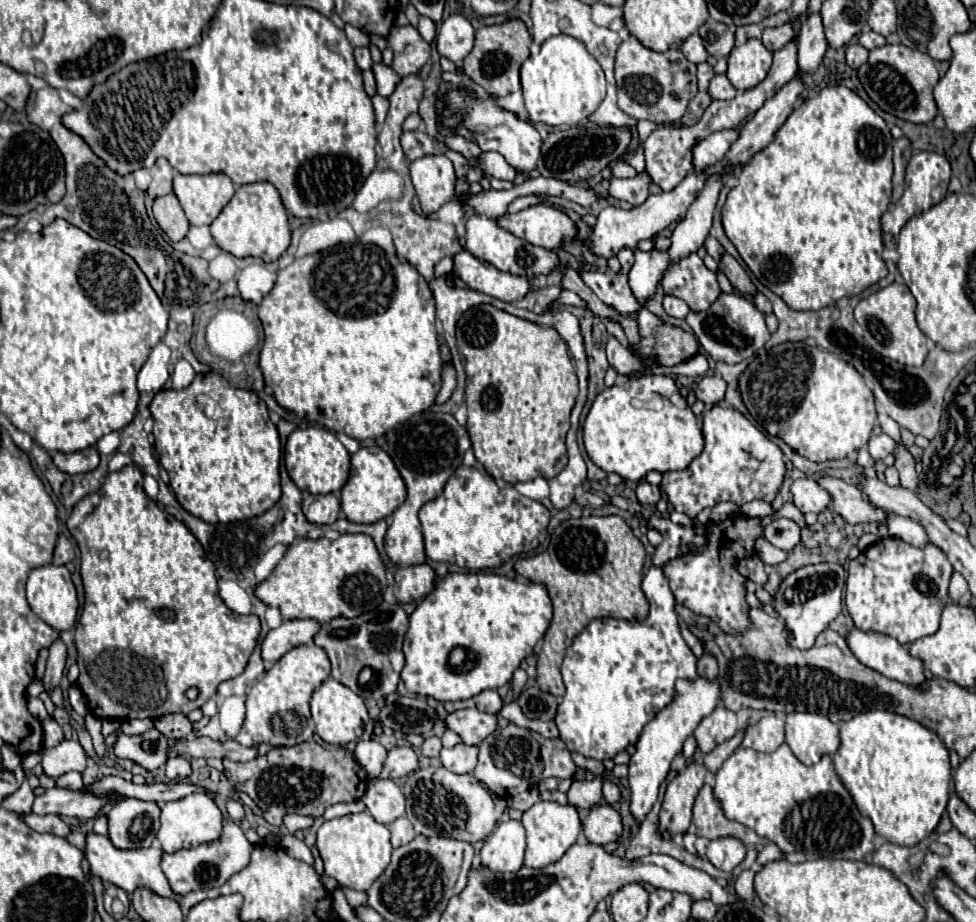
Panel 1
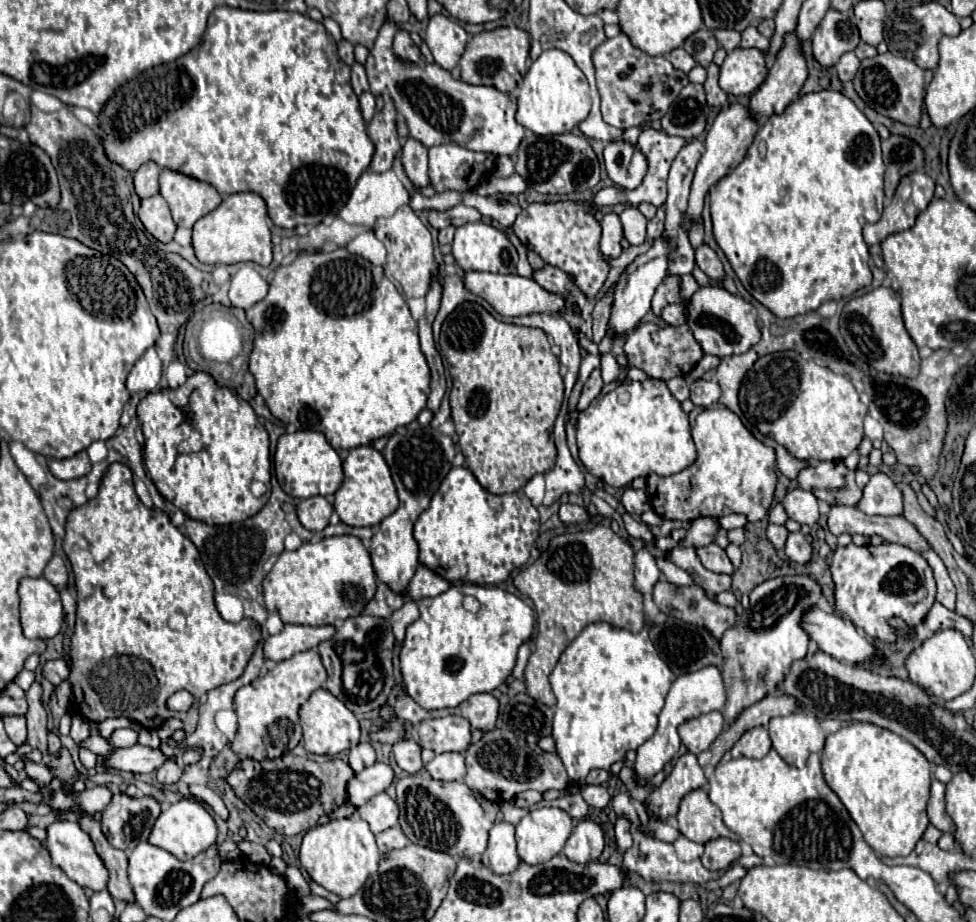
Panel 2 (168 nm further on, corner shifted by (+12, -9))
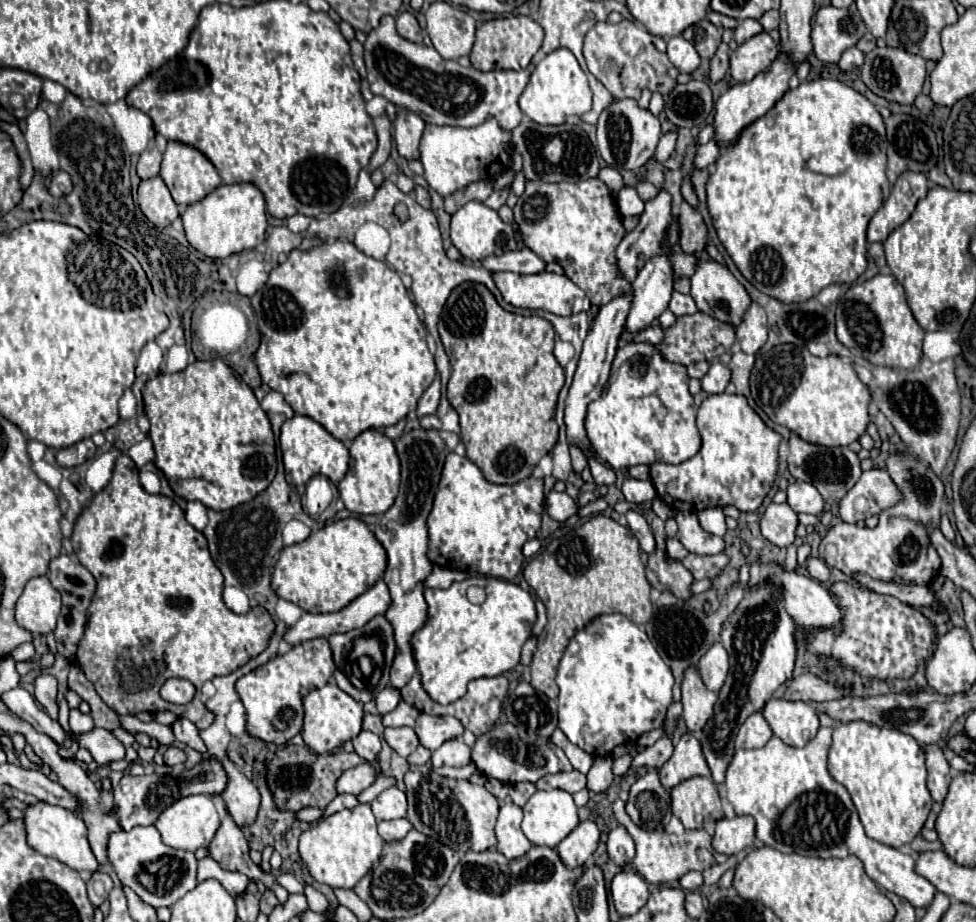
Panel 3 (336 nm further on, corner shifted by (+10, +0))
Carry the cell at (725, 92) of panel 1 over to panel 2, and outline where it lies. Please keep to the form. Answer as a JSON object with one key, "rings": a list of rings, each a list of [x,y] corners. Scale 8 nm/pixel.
{"rings":[[[712,63],[708,67],[708,79],[704,83],[704,89],[706,89],[706,99],[712,107],[724,107],[728,103],[728,97],[726,93],[720,89],[718,85],[718,75],[720,75],[720,67],[716,63]]]}

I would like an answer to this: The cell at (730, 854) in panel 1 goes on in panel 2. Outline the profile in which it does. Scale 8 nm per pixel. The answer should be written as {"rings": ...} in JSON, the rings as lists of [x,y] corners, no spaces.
{"rings":[[[718,837],[706,843],[702,863],[706,869],[722,871],[722,869],[728,869],[738,857],[740,857],[740,843],[728,837]]]}

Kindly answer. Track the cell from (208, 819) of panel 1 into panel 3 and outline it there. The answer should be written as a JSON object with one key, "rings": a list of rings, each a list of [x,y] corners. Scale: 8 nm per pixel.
{"rings":[[[196,794],[196,796],[186,796],[182,800],[176,800],[170,808],[166,808],[160,818],[154,824],[158,828],[158,832],[162,834],[162,840],[172,846],[172,848],[180,848],[180,850],[188,850],[188,852],[196,852],[202,846],[208,846],[220,826],[220,818],[216,812],[216,806],[212,802],[210,796],[206,794]]]}

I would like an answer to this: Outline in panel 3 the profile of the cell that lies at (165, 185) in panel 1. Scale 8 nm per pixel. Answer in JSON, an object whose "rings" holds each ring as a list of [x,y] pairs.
{"rings":[[[150,144],[150,146],[142,152],[142,156],[140,156],[140,160],[138,160],[138,176],[140,176],[142,180],[148,180],[148,178],[158,176],[158,174],[160,174],[160,164],[162,164],[162,154],[160,154],[160,150],[156,148],[156,144]]]}

